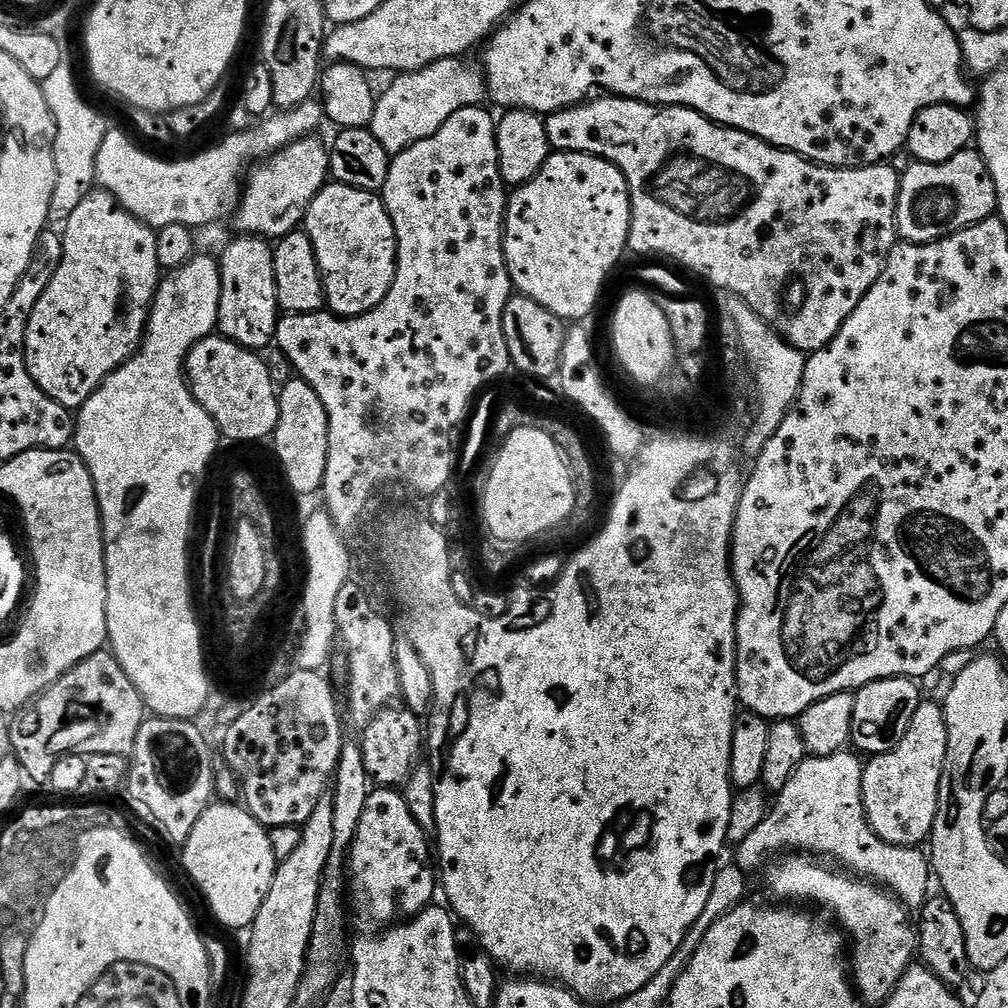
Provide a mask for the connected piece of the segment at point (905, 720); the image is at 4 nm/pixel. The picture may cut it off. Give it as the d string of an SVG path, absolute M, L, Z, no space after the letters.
M899 676L898 678L875 680L855 693L850 744L857 753L868 752L869 757L881 756L892 752L898 746L898 742L902 742L910 726L910 718L914 718L922 702L922 696L916 689L916 684L915 679Z

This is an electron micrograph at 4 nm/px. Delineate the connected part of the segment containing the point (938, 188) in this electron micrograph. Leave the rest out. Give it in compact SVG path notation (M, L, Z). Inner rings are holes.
M979 151L959 152L954 154L954 158L941 164L912 162L909 165L908 169L903 169L900 178L900 193L896 207L896 231L901 241L910 244L929 244L989 219L997 211L994 178L990 178L990 170L980 157Z

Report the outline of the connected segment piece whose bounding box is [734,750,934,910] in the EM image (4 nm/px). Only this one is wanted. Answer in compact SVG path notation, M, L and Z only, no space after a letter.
M841 750L829 756L809 755L796 767L794 774L790 774L790 782L786 782L786 786L782 786L782 790L775 793L764 820L751 831L750 836L744 842L735 845L734 863L745 874L753 874L752 872L756 871L759 873L769 861L779 857L785 850L791 850L796 854L811 854L813 857L827 858L829 861L837 860L837 862L832 862L843 866L849 873L869 882L875 882L882 888L887 888L905 908L919 910L930 895L928 879L931 881L934 876L929 857L925 853L923 856L919 847L899 848L878 838L878 834L870 826L864 809L863 777L864 764L855 751Z

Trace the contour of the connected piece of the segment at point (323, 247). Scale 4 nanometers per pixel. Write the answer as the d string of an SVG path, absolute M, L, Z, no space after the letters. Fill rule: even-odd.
M325 183L310 202L302 228L314 246L324 298L335 315L361 316L386 298L396 273L396 235L390 214L377 193Z

